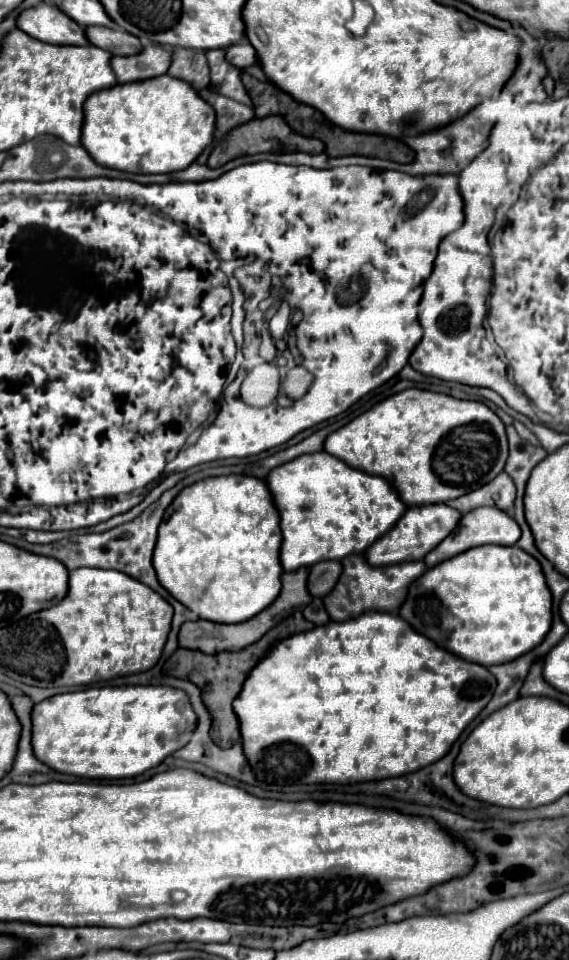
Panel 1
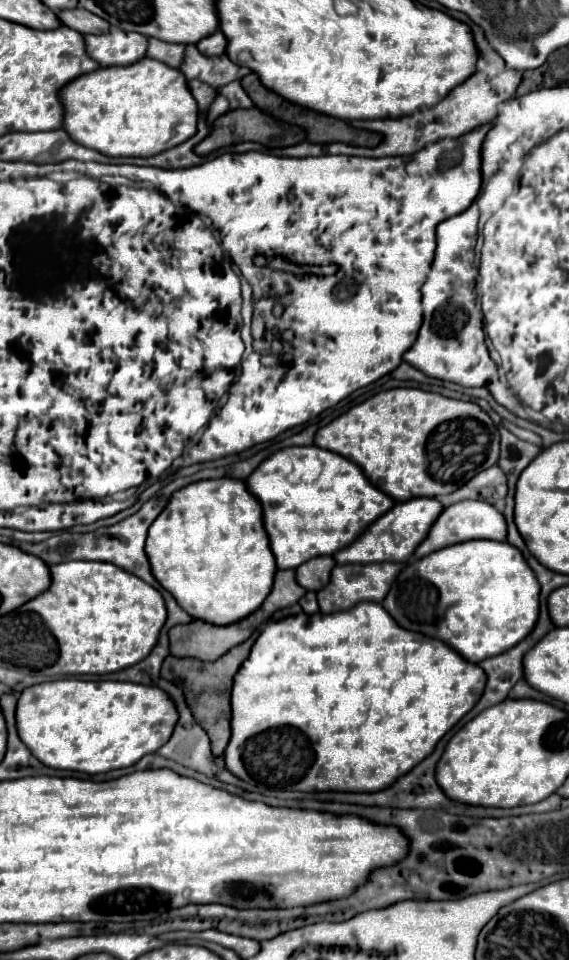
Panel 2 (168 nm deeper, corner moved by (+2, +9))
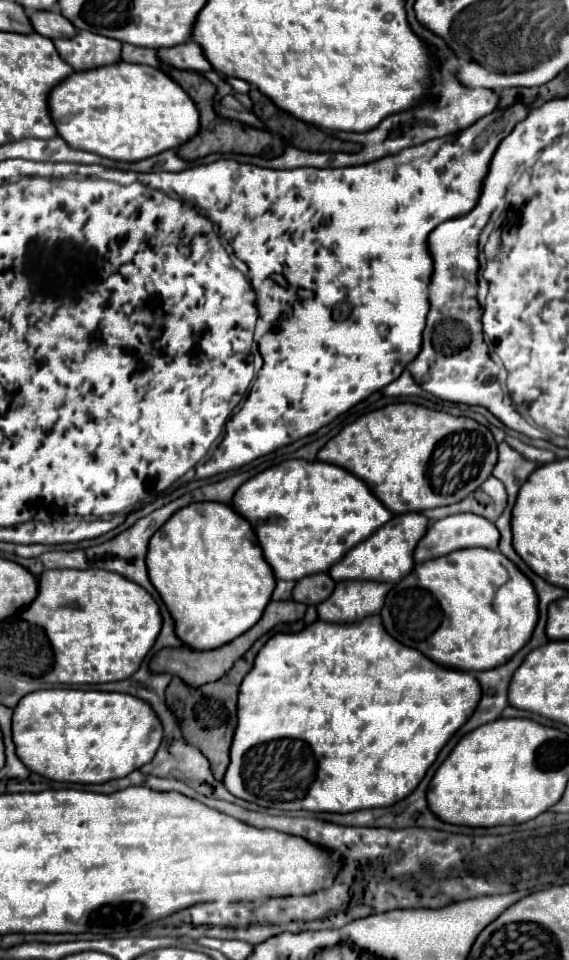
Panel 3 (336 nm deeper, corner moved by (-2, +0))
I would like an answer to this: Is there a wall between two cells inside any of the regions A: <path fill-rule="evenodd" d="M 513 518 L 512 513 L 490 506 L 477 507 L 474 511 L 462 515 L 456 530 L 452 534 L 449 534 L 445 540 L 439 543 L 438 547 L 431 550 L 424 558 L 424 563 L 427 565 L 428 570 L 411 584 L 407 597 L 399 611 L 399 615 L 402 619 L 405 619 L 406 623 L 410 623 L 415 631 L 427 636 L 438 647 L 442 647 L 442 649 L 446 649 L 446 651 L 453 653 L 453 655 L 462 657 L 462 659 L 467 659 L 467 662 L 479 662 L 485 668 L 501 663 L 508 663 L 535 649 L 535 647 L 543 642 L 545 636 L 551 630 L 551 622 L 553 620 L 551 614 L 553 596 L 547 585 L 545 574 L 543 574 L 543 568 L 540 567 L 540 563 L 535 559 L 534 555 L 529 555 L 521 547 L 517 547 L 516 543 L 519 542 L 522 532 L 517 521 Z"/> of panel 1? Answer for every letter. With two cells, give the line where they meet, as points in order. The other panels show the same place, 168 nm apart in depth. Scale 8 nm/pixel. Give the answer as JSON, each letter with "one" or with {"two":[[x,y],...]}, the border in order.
{"A":{"two":[[515,544],[480,544],[468,548],[459,554],[452,555],[428,568]]}}

